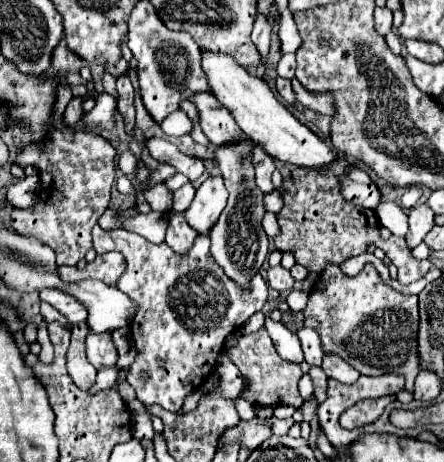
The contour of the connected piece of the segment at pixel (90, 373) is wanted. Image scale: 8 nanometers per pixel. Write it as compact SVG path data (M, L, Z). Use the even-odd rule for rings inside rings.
M85 323L73 325L71 331L71 347L67 351L67 371L69 377L75 381L81 389L91 389L97 377L97 371L93 365L89 365L89 359L85 357L85 337L89 333L89 327Z

